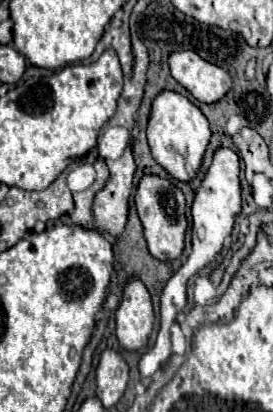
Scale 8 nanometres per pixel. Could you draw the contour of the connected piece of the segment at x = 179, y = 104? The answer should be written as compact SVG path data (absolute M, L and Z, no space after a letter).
M163 92L155 98L147 124L147 140L155 162L163 166L175 180L191 182L197 176L209 138L211 138L211 130L207 118L185 96L177 92Z

